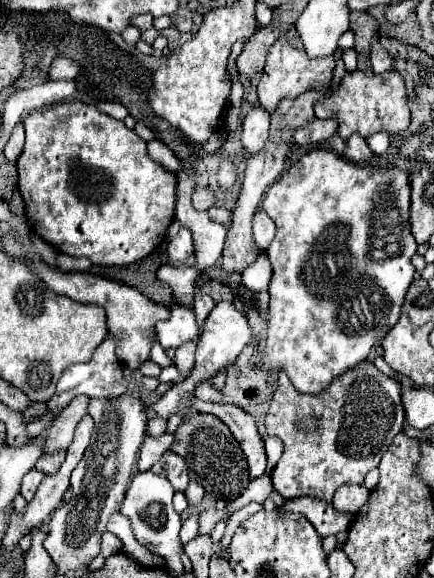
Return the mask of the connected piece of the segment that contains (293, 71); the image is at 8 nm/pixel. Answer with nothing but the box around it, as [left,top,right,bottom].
[258,28,334,114]

